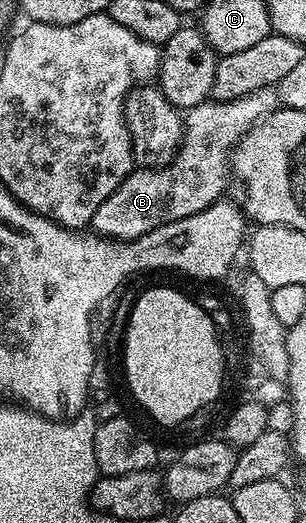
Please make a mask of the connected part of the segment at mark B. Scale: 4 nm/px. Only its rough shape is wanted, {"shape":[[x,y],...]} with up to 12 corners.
{"shape":[[275,88],[186,113],[175,159],[133,170],[90,227],[128,242],[224,195]]}

